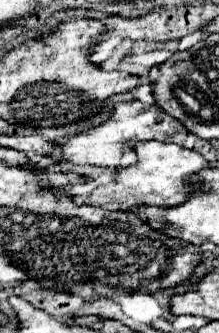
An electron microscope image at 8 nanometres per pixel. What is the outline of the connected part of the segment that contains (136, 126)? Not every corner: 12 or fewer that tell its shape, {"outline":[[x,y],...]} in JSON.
{"outline":[[117,102],[97,128],[55,144],[53,164],[137,162],[135,142],[183,144],[161,108]]}

